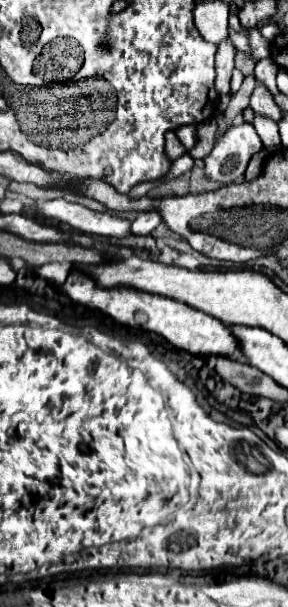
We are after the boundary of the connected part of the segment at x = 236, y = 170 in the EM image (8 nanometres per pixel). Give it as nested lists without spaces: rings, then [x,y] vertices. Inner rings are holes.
[[[250,123],[230,127],[216,139],[210,155],[204,159],[204,177],[230,185],[242,179],[246,165],[254,153],[262,149],[262,141]]]

